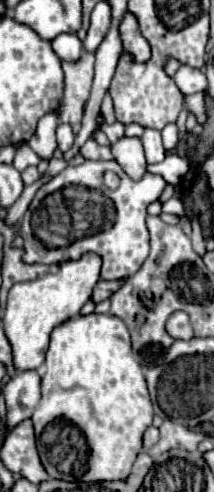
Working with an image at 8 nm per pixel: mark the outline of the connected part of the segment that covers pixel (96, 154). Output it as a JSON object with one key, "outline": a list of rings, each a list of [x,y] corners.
{"outline":[[[88,138],[88,140],[86,140],[86,144],[80,148],[80,154],[82,154],[86,160],[110,160],[110,158],[112,158],[110,148],[96,144],[94,138]]]}

